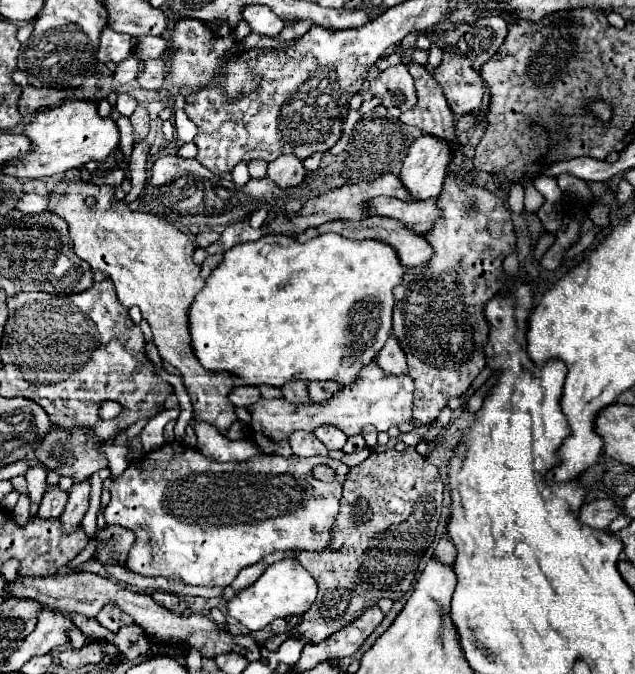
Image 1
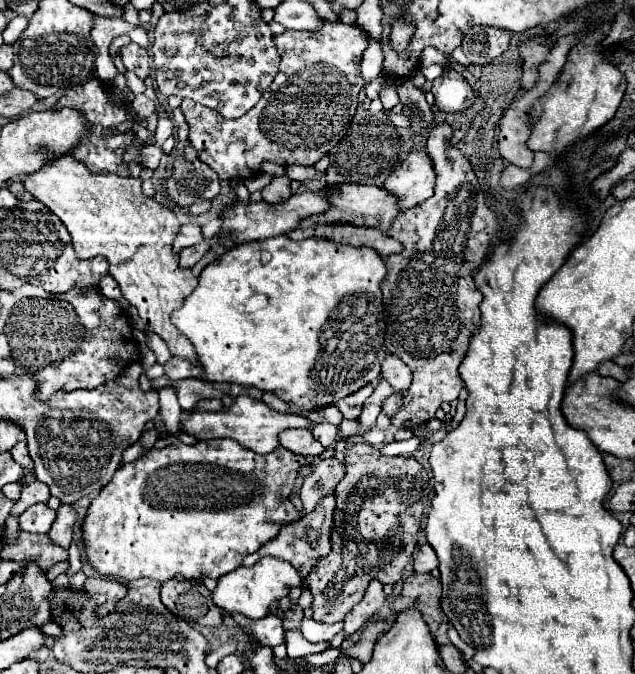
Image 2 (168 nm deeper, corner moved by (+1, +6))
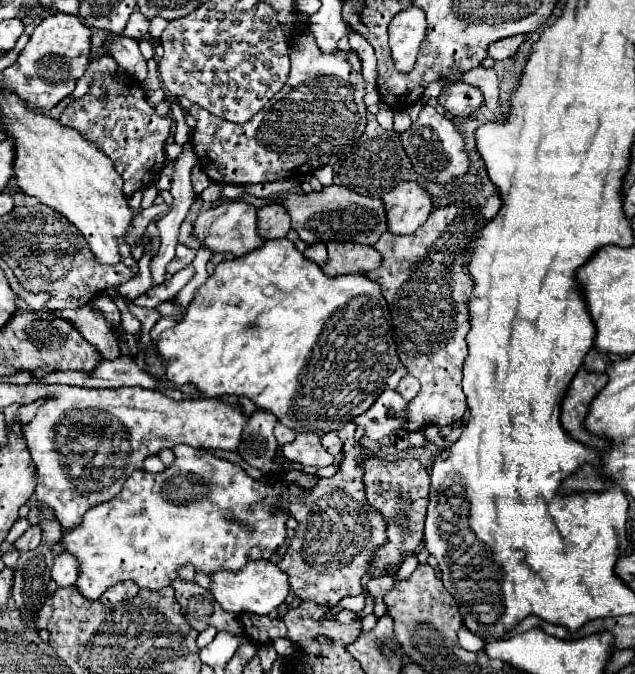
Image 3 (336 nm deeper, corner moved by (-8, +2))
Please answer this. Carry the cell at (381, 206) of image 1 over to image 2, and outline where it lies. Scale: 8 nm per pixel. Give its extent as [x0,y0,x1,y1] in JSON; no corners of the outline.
[301,184,401,232]

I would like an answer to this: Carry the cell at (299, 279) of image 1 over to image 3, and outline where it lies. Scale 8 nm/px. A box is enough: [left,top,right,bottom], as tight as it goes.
[158,238,400,436]

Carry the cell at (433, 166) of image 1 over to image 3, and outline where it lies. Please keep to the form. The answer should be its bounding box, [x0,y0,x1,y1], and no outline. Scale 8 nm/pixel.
[382,182,432,234]

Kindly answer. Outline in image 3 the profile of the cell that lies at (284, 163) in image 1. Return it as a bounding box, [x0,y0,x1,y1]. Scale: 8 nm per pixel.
[258,204,290,238]

